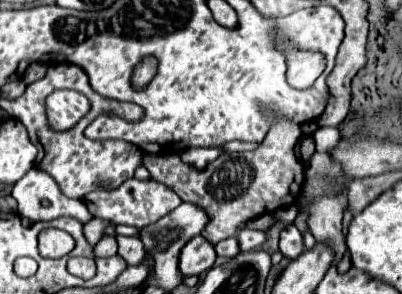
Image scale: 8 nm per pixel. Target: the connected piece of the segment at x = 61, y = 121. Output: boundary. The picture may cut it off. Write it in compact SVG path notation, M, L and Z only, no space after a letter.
M72 90L54 92L46 100L48 122L55 131L72 128L88 110L90 110L90 102L82 94Z

